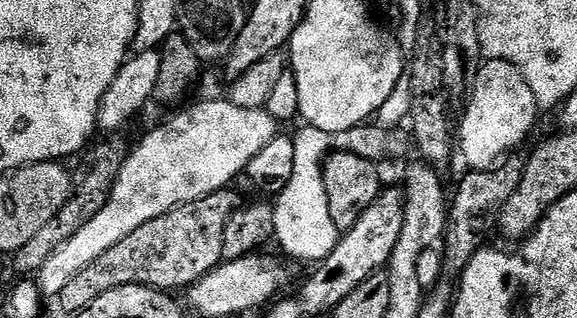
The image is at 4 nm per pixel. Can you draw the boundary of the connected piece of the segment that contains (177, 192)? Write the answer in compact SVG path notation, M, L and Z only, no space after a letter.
M231 101L200 103L156 127L140 147L133 146L116 178L108 203L70 241L59 246L38 272L40 291L45 297L59 297L62 289L86 265L98 261L110 245L130 237L134 229L162 217L174 208L225 190L235 175L243 176L250 161L278 134L278 124L266 109L238 109Z

